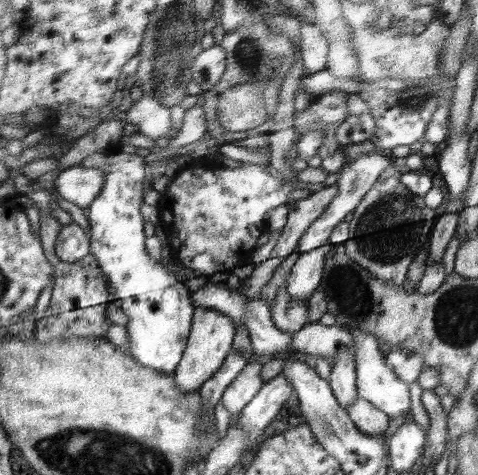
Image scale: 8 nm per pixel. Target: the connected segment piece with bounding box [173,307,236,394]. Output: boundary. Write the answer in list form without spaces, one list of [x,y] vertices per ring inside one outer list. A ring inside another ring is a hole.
[[[195,307],[194,323],[190,339],[187,341],[187,349],[183,352],[183,360],[173,375],[180,392],[184,394],[199,392],[199,388],[226,362],[227,356],[233,350],[235,333],[236,325],[230,317],[218,315],[217,312],[208,308]]]

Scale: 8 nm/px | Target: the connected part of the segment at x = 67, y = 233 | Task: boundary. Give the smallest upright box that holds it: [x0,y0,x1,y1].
[54,222,91,264]

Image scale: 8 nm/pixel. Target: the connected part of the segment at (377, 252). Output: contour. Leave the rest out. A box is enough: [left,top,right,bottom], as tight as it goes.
[342,165,438,287]

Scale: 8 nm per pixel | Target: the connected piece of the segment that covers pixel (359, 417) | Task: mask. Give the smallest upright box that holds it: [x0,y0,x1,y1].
[348,397,390,435]

